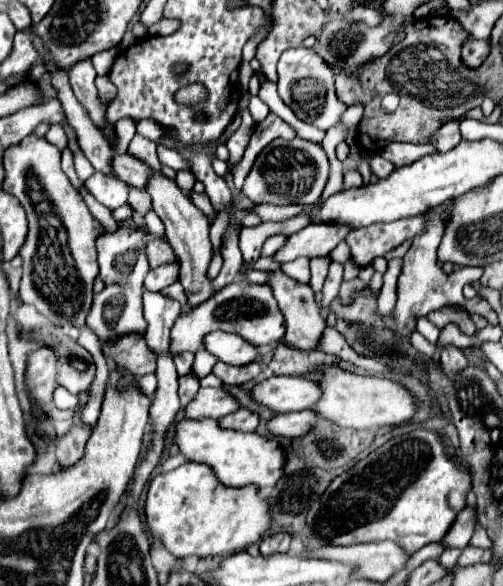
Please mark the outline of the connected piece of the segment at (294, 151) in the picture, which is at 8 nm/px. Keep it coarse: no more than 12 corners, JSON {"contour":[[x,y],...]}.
{"contour":[[274,139],[242,193],[252,203],[316,203],[328,177],[320,145]]}

